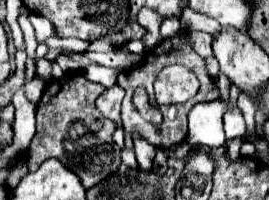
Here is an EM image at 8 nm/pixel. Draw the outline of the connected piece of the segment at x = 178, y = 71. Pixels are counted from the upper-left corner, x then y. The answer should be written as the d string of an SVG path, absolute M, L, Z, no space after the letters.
M171 64L161 70L154 83L157 104L181 104L193 98L199 90L197 76L181 64Z

